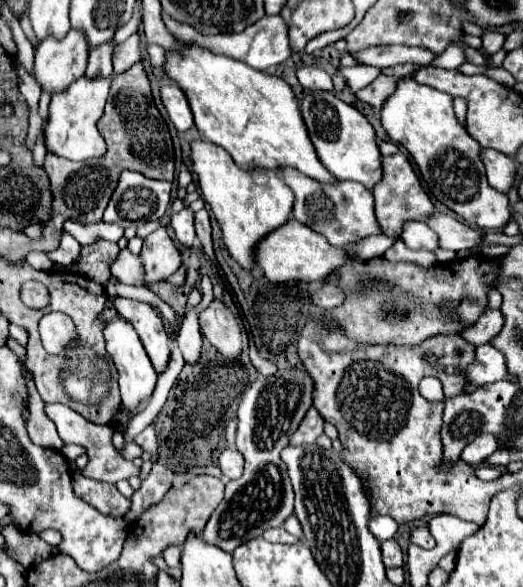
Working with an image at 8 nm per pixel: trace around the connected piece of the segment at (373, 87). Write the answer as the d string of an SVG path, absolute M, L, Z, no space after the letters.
M377 77L373 83L369 83L367 87L363 87L359 93L357 93L357 99L363 101L363 103L369 103L371 107L375 109L381 109L381 105L385 103L385 99L393 93L395 89L395 83L397 79L395 77Z

